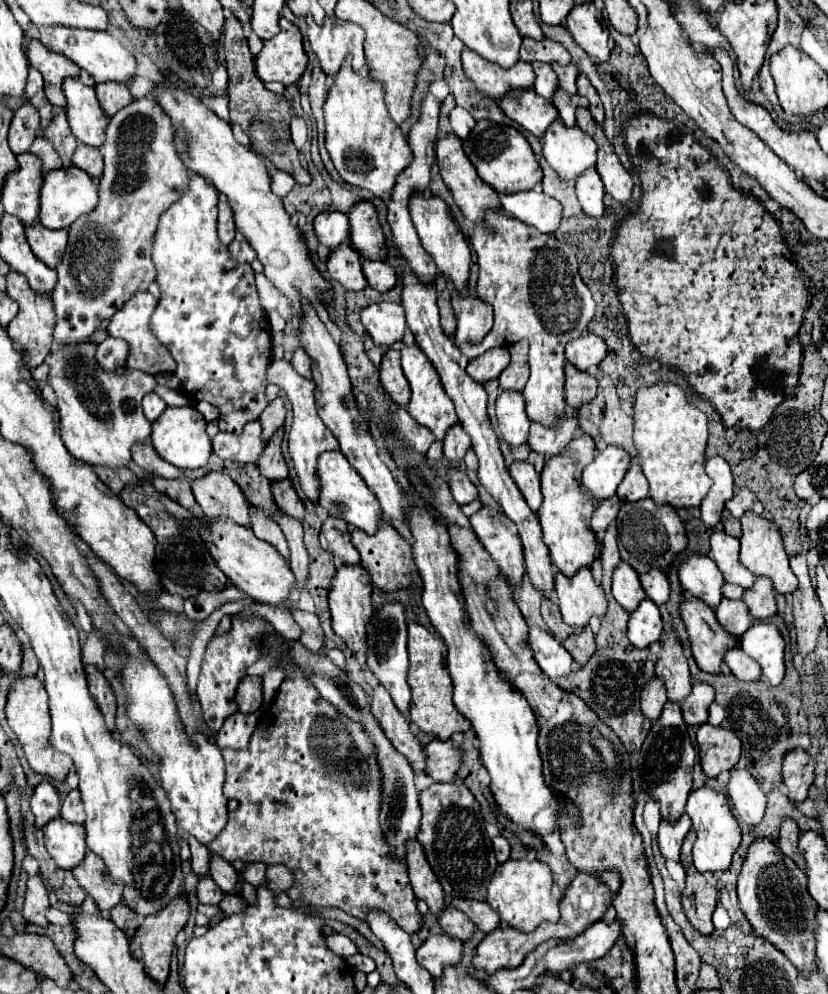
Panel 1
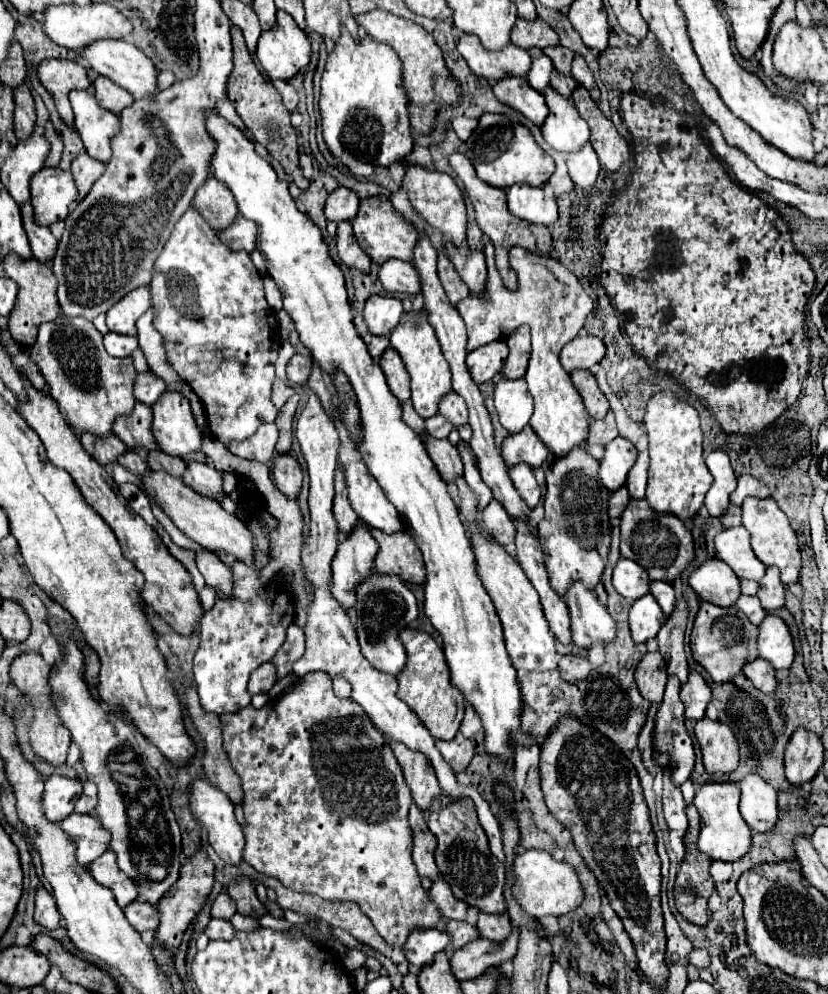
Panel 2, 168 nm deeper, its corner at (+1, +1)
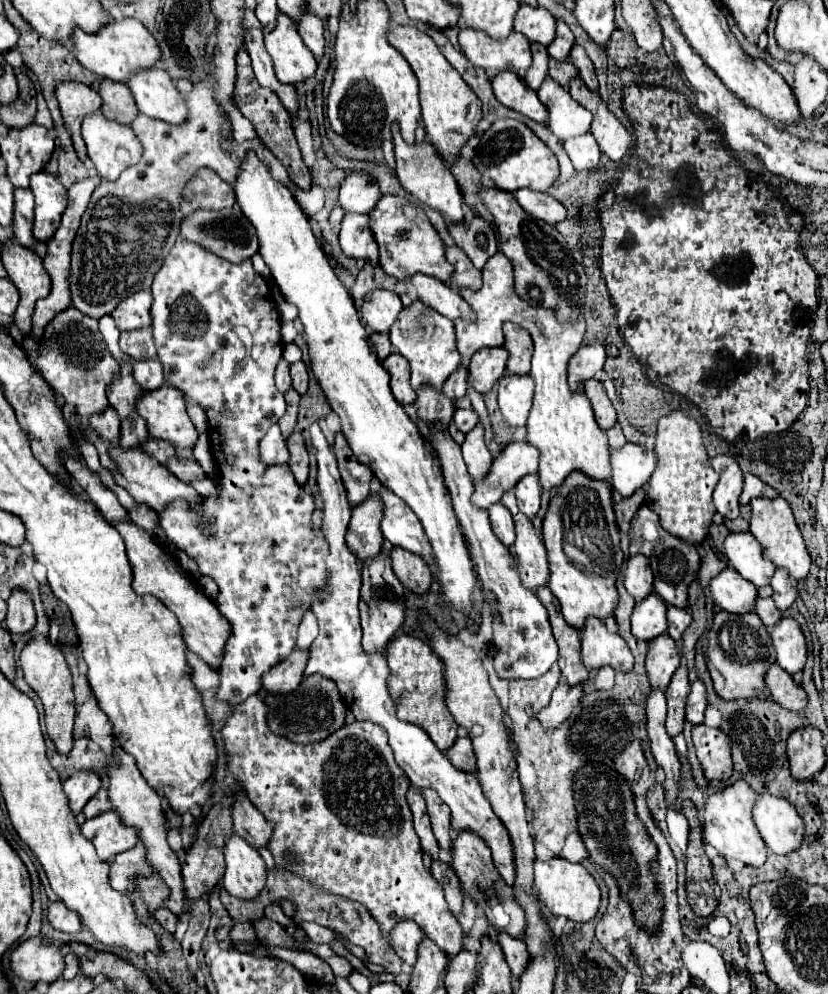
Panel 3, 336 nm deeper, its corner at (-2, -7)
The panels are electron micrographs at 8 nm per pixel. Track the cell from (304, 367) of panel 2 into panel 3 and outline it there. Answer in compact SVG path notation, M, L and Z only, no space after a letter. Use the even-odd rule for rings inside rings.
M298 360L290 366L290 376L292 376L292 388L298 394L306 394L306 390L308 390L308 372L306 372L306 364L302 360Z

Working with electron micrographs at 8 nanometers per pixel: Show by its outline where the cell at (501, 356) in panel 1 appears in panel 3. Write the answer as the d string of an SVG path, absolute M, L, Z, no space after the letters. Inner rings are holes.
M504 348L478 350L468 364L468 384L480 394L490 392L496 380L504 374L506 360L508 360L508 352Z

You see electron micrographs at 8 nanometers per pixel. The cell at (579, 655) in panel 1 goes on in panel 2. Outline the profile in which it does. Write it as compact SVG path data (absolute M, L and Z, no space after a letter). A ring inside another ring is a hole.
M565 654L559 660L559 672L567 682L579 682L591 672L591 662L585 656Z

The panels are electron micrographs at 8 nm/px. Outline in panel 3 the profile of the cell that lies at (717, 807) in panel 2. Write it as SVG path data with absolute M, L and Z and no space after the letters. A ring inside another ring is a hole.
M738 780L732 786L726 786L724 790L718 790L706 800L704 818L706 818L706 840L718 850L720 856L726 860L740 860L746 866L762 866L766 862L766 844L752 820L752 808L758 800L758 794L744 782Z

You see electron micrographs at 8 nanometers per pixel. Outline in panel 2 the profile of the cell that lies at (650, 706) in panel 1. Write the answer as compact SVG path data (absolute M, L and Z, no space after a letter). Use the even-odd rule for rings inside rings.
M647 652L643 656L643 660L635 670L635 682L645 700L653 704L661 704L665 684L667 684L667 672L665 672L665 660L659 652L655 654Z

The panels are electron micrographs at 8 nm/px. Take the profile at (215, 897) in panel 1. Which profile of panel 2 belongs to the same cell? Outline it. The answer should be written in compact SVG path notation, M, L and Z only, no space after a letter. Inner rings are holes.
M219 892L219 896L215 898L213 906L211 906L211 916L217 916L217 918L225 918L229 920L233 914L235 914L235 902L227 896L227 892Z

